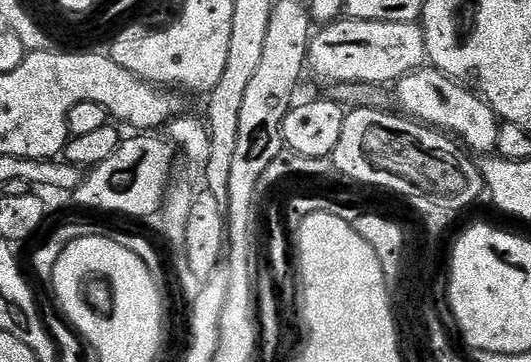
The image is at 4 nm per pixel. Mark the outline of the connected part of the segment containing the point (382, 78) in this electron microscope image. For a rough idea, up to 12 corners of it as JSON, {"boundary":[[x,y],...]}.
{"boundary":[[344,17],[311,39],[323,82],[394,84],[428,61],[419,22]]}

